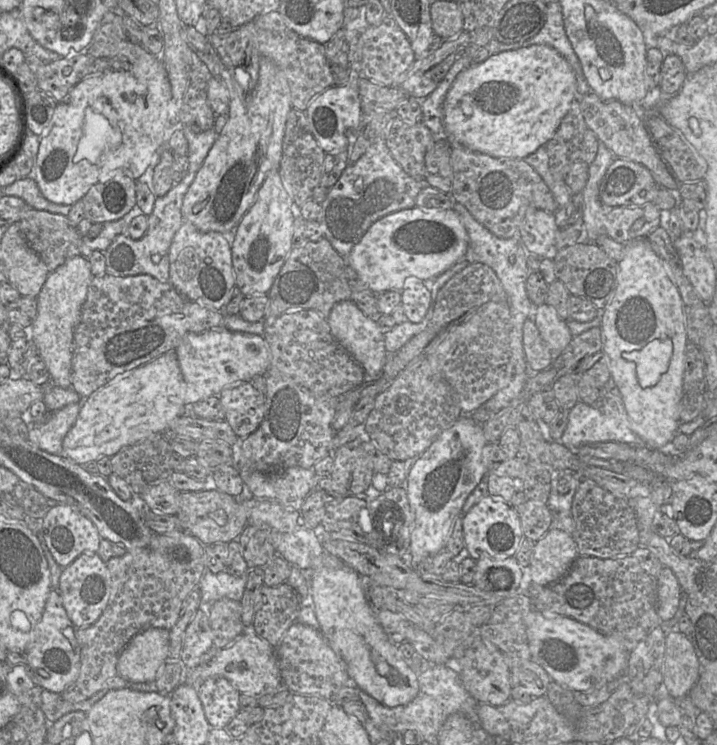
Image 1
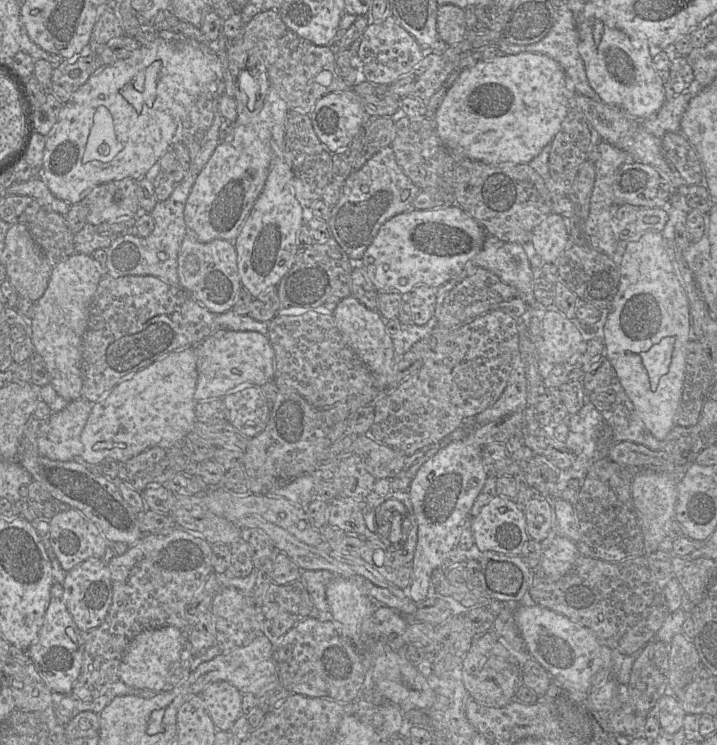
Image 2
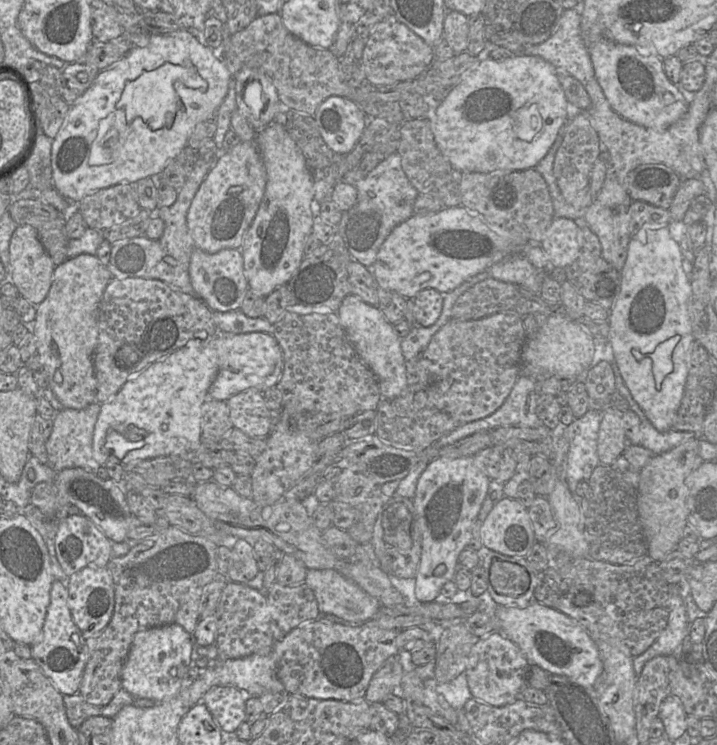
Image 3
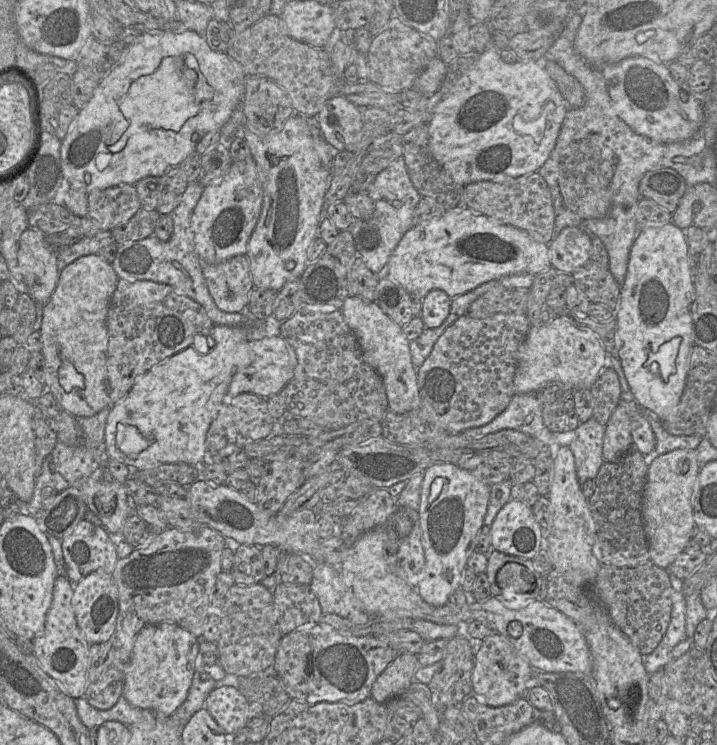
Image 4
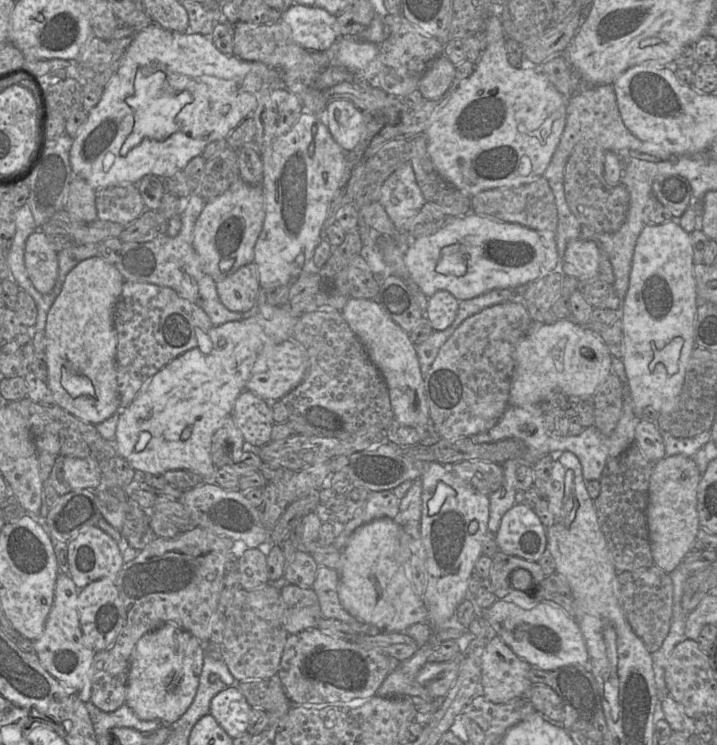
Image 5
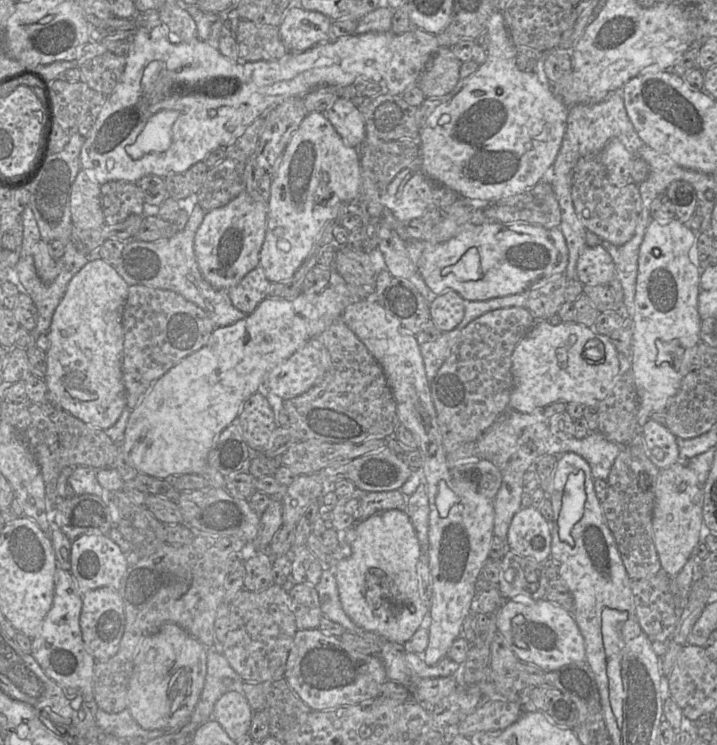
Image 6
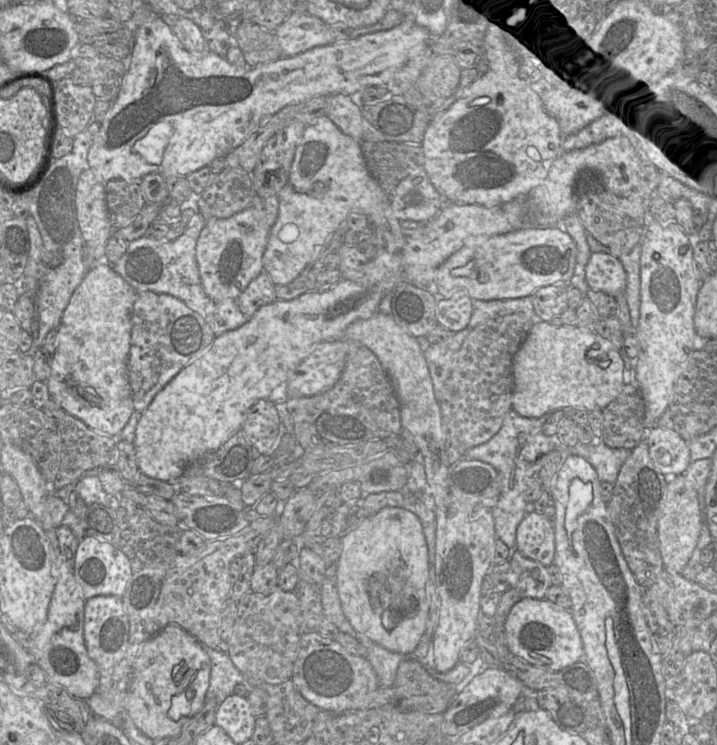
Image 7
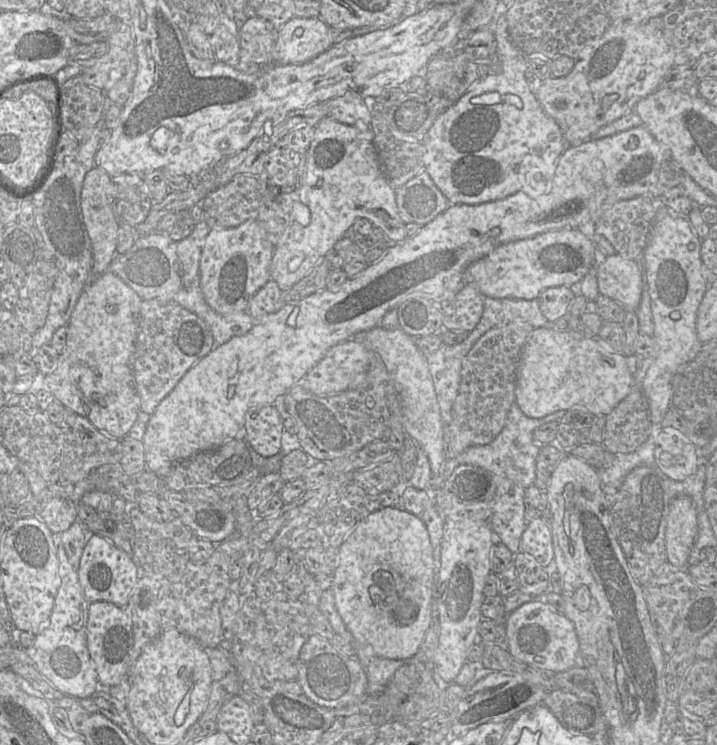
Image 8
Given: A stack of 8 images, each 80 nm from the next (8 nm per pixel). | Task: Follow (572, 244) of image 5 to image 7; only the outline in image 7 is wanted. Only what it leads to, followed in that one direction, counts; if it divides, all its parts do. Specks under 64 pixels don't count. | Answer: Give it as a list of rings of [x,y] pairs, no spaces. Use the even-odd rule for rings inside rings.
[[[610,252],[591,253],[585,267],[585,275],[590,289],[614,297],[625,291],[626,271],[619,258]]]

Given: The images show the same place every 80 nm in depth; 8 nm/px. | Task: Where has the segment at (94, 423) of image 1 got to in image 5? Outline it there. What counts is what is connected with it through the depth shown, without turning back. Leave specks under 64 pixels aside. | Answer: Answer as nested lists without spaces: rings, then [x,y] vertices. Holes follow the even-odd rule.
[[[279,306],[264,308],[239,321],[213,326],[208,334],[213,344],[209,354],[203,354],[197,347],[182,353],[149,379],[134,401],[124,409],[116,428],[118,456],[126,459],[138,474],[161,476],[167,471],[188,470],[213,480],[217,469],[210,454],[213,434],[220,423],[231,416],[235,400],[245,390],[258,355],[268,355],[274,346],[292,338],[297,319],[298,316],[292,315],[286,306]]]

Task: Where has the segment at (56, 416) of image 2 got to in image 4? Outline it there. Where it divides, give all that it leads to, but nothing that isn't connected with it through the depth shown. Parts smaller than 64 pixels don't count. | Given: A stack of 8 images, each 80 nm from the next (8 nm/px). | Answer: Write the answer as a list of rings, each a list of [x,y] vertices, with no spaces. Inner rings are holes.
[[[111,405],[94,416],[77,418],[78,424],[85,435],[85,442],[80,446],[67,446],[58,441],[50,455],[57,472],[69,483],[71,487],[81,487],[100,467],[100,456],[106,451],[105,427]]]

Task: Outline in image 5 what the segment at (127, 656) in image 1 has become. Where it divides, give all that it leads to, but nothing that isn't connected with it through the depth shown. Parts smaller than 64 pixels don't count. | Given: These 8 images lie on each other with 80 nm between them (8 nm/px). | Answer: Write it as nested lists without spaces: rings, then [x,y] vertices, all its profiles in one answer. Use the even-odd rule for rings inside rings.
[[[165,623],[144,634],[136,643],[127,676],[126,704],[141,720],[161,720],[171,725],[190,706],[204,663],[203,642],[173,623]]]

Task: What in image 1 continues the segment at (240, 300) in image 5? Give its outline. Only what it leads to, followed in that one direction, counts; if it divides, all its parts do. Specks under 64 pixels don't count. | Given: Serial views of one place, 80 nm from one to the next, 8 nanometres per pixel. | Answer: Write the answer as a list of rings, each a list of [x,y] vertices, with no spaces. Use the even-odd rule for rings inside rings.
[[[184,221],[169,248],[169,283],[188,299],[222,312],[236,286],[230,234],[202,232]]]

